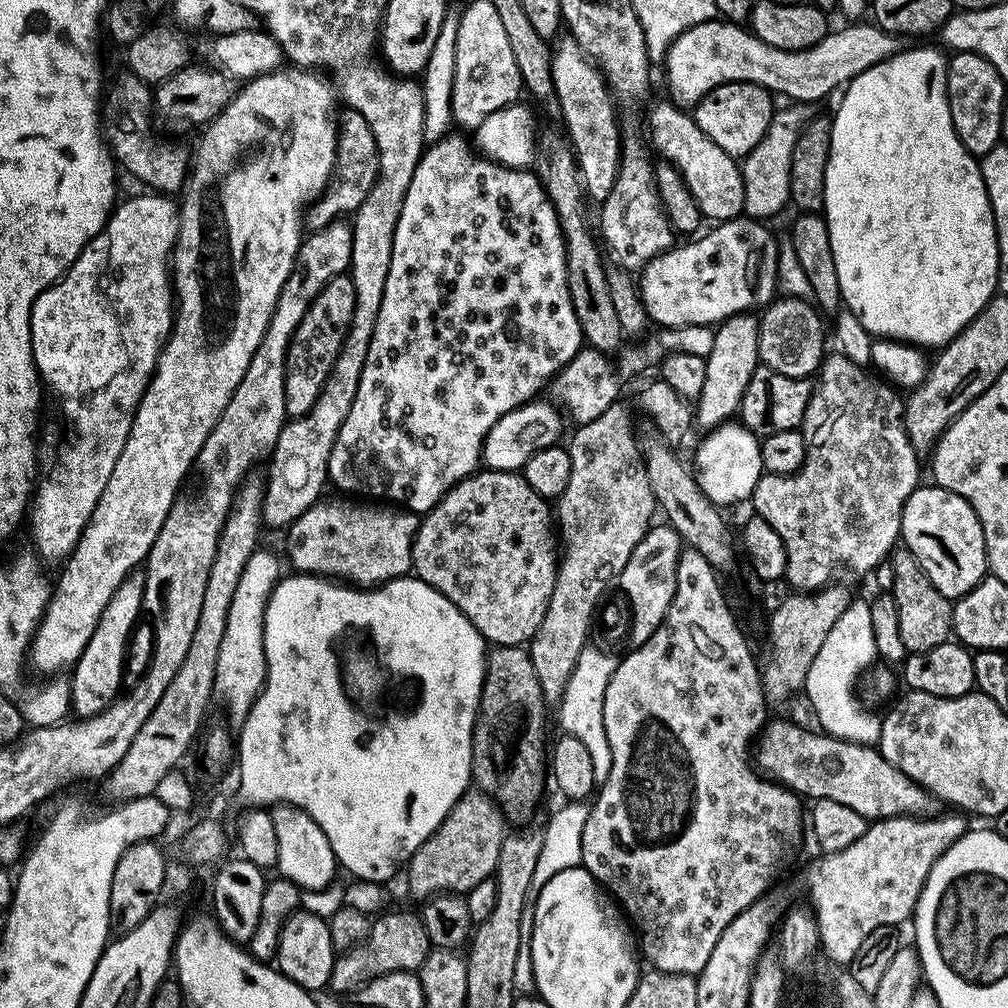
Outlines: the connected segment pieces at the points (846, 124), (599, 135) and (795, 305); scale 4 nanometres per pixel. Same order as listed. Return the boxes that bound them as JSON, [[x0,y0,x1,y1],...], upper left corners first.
[[822,50,1000,350],[552,34,622,202],[758,295,826,380]]

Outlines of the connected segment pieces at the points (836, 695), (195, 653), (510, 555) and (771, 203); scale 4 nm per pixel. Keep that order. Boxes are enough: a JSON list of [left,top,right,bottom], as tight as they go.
[[803,599,880,745],[103,479,264,801],[412,470,558,646],[741,104,810,220]]

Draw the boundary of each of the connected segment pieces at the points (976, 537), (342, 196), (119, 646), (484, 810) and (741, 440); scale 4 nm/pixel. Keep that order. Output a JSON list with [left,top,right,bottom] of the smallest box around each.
[[900,486,989,597],[304,110,378,232],[69,570,144,717],[408,790,506,902],[694,420,764,508]]

